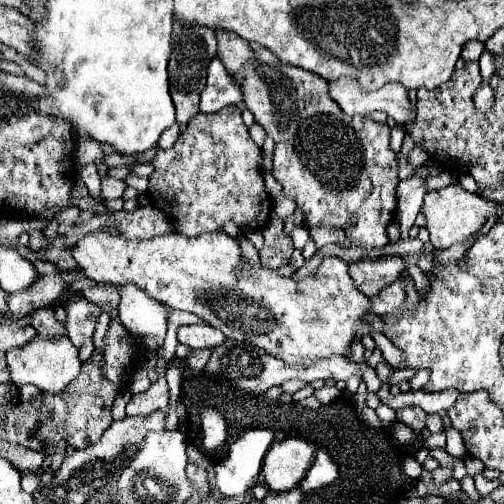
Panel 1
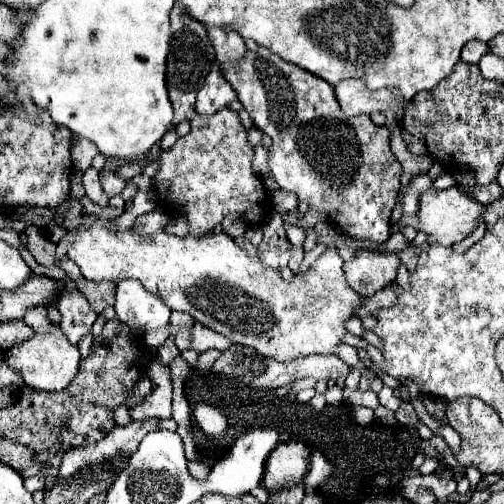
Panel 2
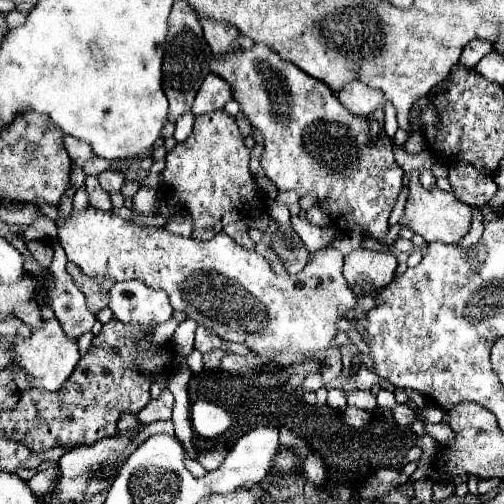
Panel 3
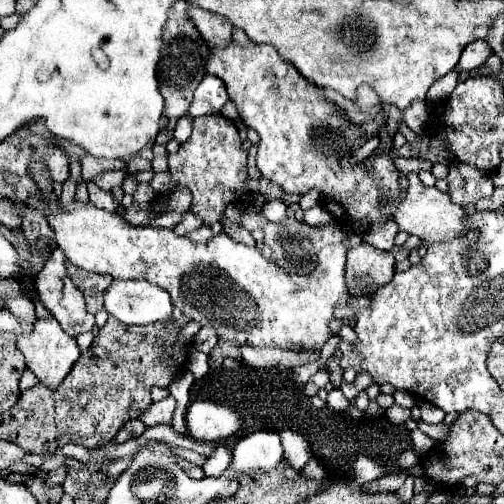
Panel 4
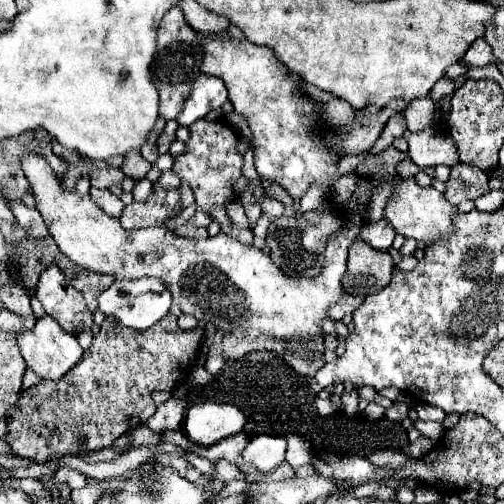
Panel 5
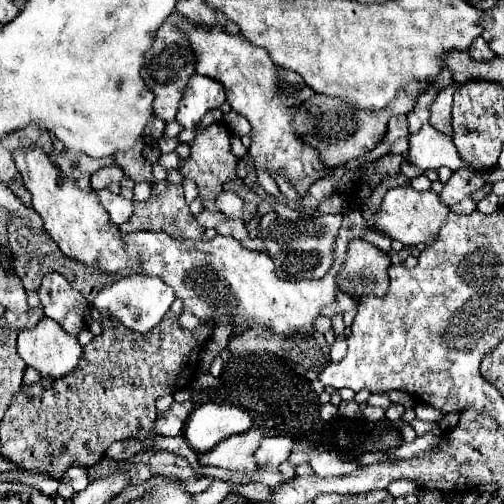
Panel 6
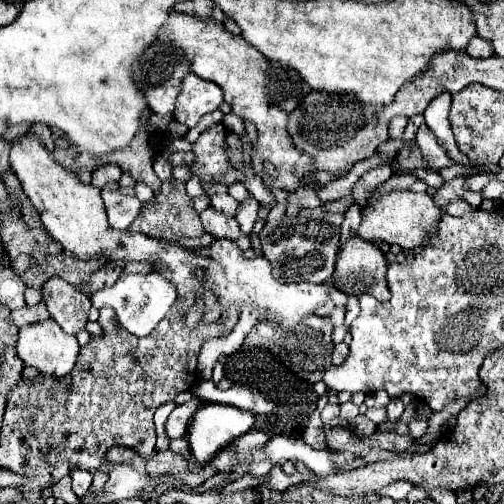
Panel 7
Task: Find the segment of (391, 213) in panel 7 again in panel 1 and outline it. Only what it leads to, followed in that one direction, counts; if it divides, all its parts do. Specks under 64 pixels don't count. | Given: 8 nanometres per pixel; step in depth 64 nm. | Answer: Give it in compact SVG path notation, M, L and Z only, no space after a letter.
M450 184L442 190L430 190L424 198L424 216L426 216L426 230L430 232L430 240L434 248L450 248L452 244L464 242L470 234L478 232L486 218L498 210L498 204L484 200L480 194L466 192L460 184Z

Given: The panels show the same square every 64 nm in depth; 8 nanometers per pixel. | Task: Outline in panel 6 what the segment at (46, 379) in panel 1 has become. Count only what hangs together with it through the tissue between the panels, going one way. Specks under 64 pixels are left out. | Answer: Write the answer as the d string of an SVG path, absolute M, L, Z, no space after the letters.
M44 318L34 328L24 328L18 332L18 354L28 366L38 370L42 376L56 380L70 374L78 366L78 360L82 356L82 346L76 338L66 334L62 326L56 324L52 318Z

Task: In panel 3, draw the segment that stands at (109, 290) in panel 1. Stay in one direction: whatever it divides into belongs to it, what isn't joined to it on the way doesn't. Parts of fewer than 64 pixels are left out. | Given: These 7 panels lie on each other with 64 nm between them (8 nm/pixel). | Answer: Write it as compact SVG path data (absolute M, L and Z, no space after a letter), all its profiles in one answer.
M68 262L68 274L72 276L74 284L84 292L86 302L88 302L88 310L92 314L96 314L96 312L100 312L102 308L108 306L108 290L112 288L114 280L110 280L110 278L92 278L92 276L84 274L72 262Z

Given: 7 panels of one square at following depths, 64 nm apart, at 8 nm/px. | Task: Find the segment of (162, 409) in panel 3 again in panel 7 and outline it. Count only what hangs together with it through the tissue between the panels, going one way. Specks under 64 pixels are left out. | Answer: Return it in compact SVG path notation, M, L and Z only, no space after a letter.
M194 398L182 406L176 406L172 410L172 414L168 416L168 422L166 422L166 434L168 438L184 438L186 436L186 430L190 426L190 420L192 416L196 414L196 410L202 406L202 400Z

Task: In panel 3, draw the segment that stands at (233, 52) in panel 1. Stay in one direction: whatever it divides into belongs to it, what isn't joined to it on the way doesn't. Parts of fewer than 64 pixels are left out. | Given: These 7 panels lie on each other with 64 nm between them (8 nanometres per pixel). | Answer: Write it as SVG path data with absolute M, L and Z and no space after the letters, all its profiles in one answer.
M198 16L198 22L200 22L200 26L204 30L204 38L210 44L214 54L224 54L230 48L238 46L238 42L236 42L238 30L234 26L230 26L226 22L212 20L208 16Z

